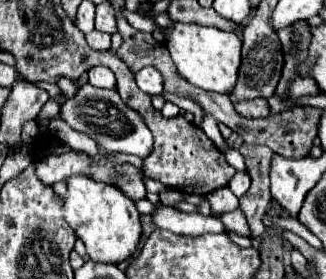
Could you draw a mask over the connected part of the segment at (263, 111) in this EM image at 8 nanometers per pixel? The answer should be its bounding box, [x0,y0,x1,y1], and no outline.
[235,98,271,118]

